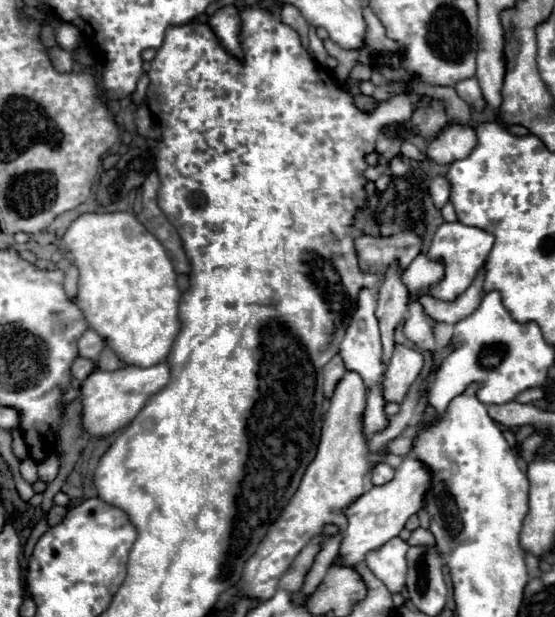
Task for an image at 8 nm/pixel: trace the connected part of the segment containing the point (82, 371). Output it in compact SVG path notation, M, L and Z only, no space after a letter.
M76 357L74 365L72 365L72 375L78 381L84 381L92 371L96 369L96 363L92 359L84 359L84 357Z

